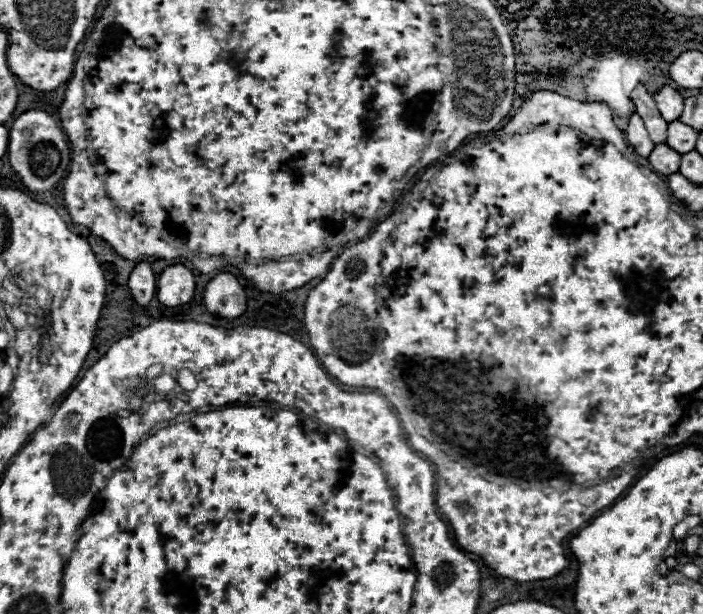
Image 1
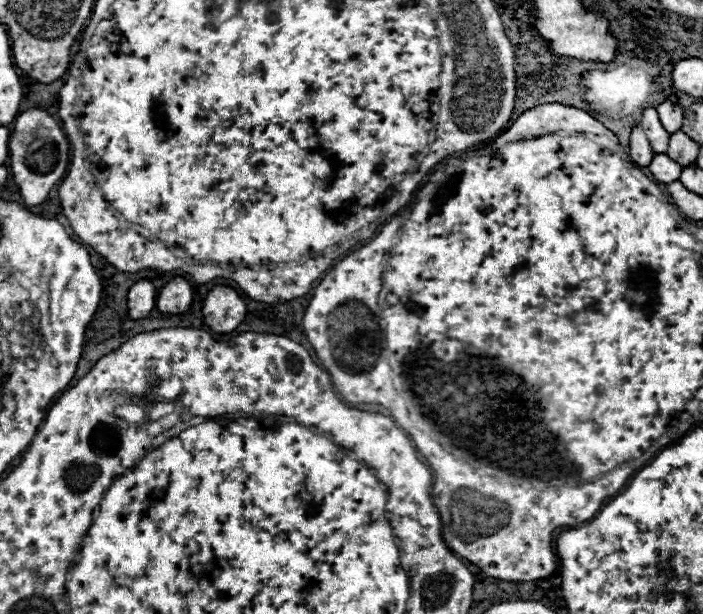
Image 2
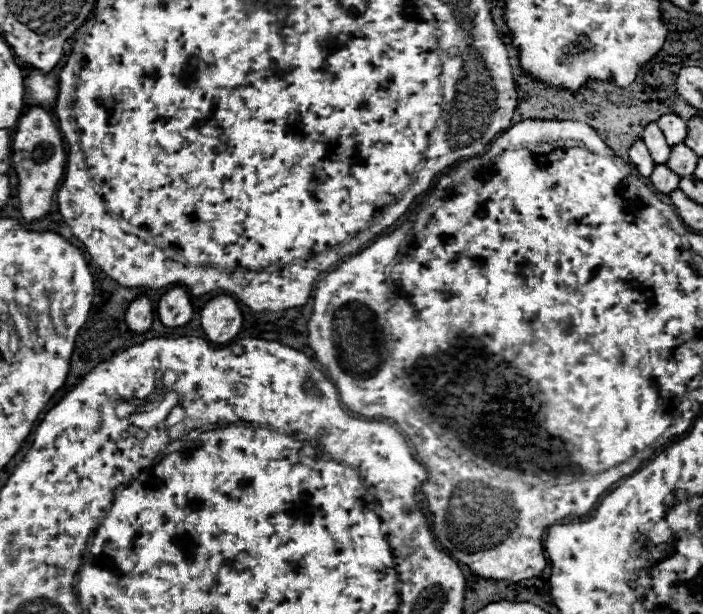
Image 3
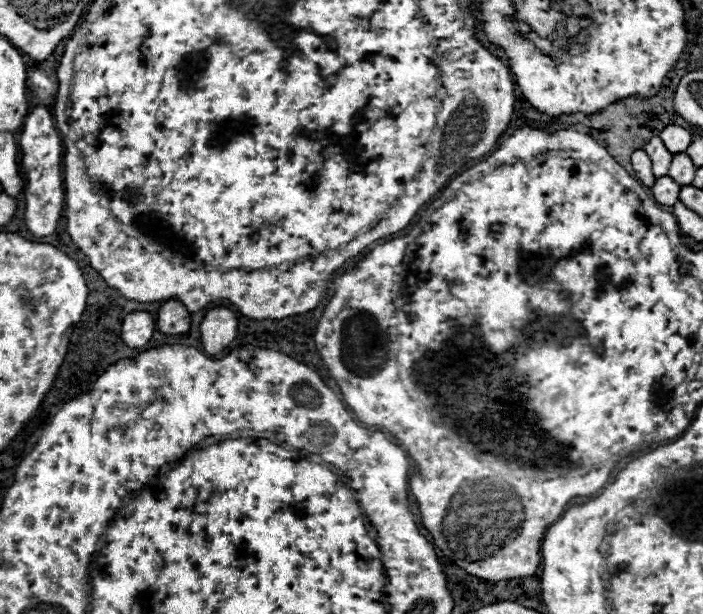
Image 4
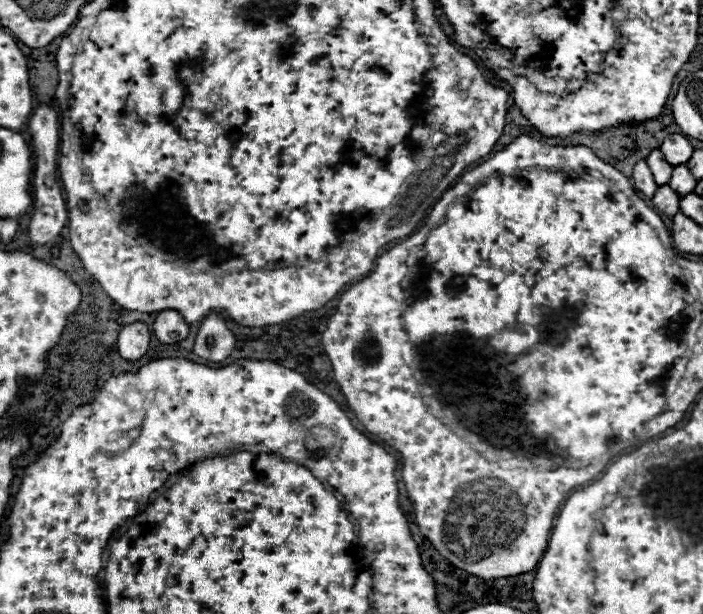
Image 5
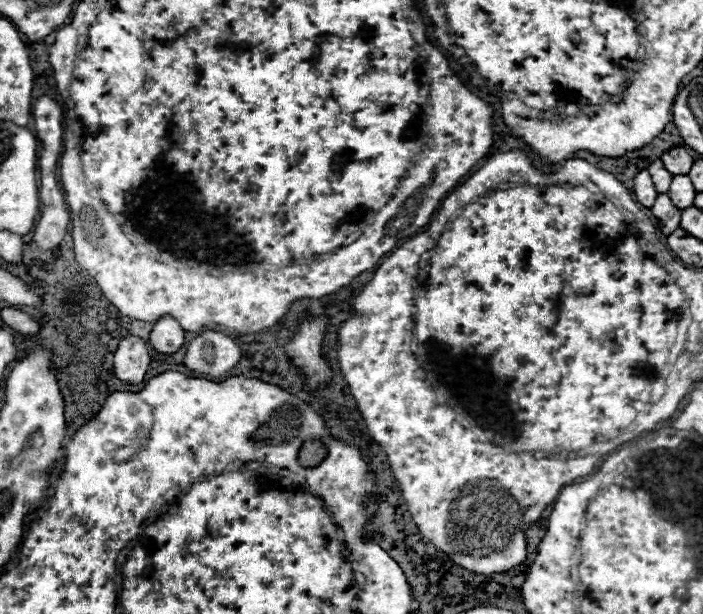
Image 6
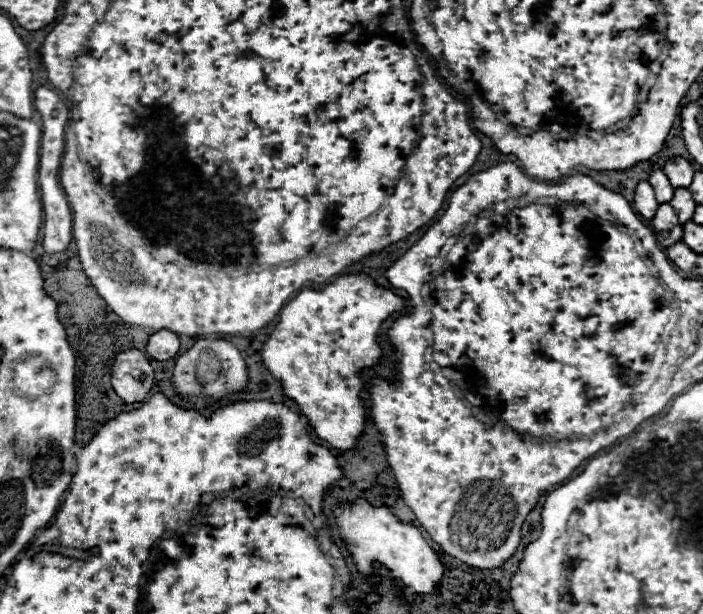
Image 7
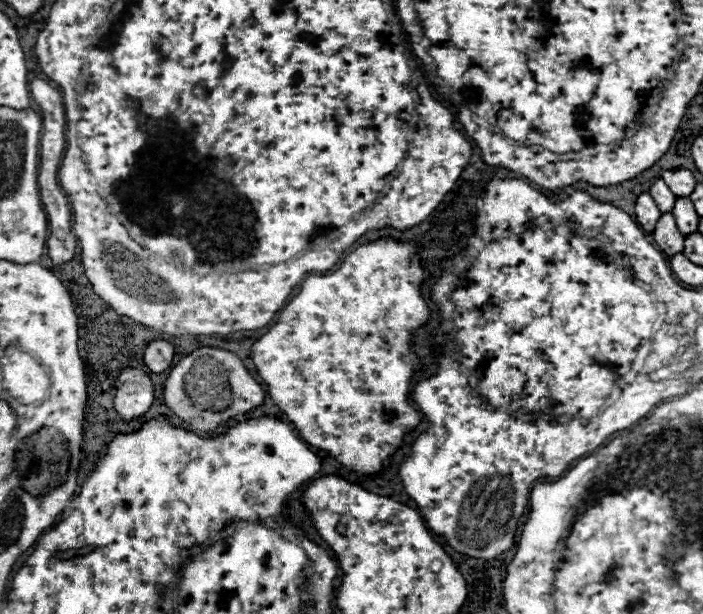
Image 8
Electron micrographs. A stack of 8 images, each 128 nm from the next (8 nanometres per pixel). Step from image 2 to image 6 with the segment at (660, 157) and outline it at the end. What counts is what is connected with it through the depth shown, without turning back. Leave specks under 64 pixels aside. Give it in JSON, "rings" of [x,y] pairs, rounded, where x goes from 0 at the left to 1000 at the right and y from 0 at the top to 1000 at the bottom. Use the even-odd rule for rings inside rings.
{"rings":[[[936,316],[927,336],[927,349],[936,355],[936,365],[945,384],[950,384],[959,371],[967,368],[967,342],[956,332],[950,316]]]}

